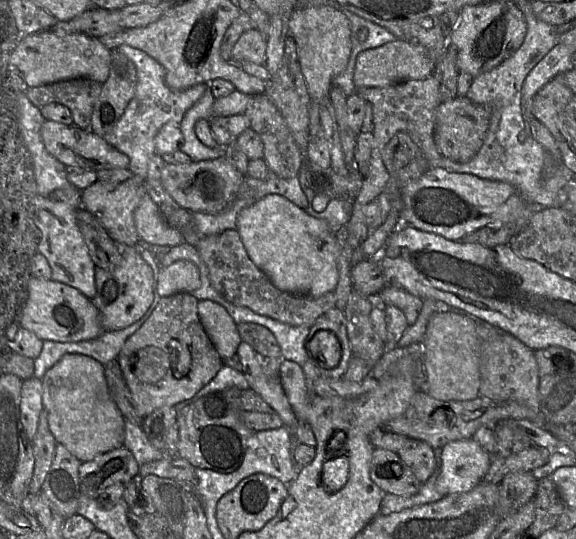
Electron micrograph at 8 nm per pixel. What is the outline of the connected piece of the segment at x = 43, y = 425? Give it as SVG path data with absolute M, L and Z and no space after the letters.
M45 410L40 413L37 432L31 440L31 444L34 468L28 491L29 493L37 494L41 492L41 486L52 463L57 444L49 430Z

